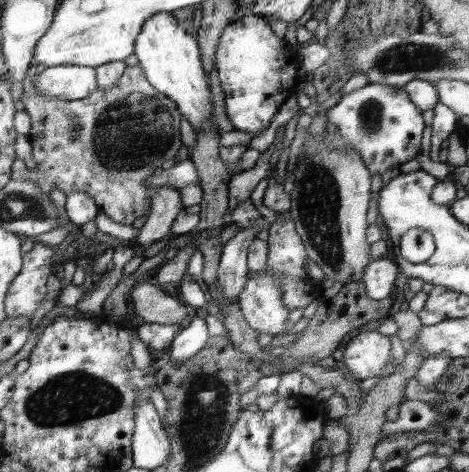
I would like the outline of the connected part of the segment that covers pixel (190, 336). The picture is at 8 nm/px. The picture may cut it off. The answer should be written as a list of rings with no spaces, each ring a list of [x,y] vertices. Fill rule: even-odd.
[[[194,316],[187,328],[183,328],[176,336],[170,348],[169,362],[183,364],[185,360],[193,358],[201,348],[205,347],[209,336],[206,320]]]

